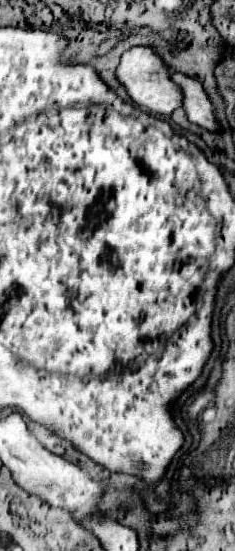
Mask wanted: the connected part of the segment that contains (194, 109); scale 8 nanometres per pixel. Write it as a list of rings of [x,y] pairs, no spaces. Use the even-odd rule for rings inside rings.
[[[173,72],[171,80],[175,84],[179,84],[179,90],[183,94],[183,108],[187,112],[189,122],[199,124],[201,128],[215,132],[219,126],[217,126],[215,116],[213,116],[211,100],[209,100],[207,92],[203,90],[201,82],[197,82],[197,80],[181,74],[181,72]]]

